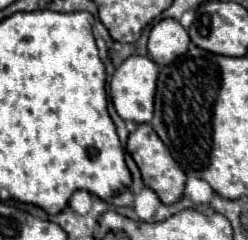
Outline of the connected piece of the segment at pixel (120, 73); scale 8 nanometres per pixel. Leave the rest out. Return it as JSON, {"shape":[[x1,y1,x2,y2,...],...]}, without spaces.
{"shape":[[130,56,116,68,110,80,110,96,122,120,136,124,152,120,156,78,158,66,146,56]]}

